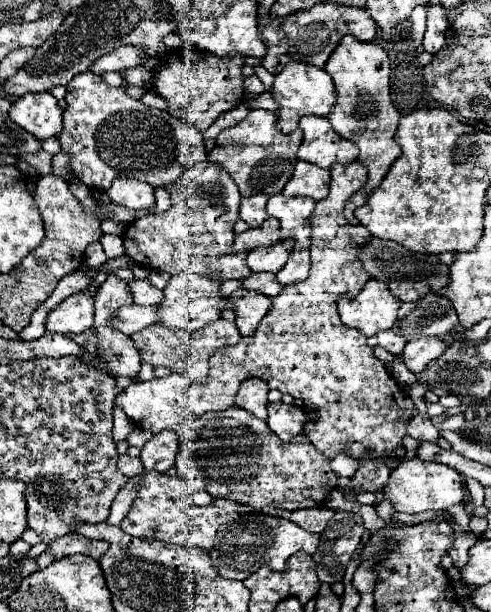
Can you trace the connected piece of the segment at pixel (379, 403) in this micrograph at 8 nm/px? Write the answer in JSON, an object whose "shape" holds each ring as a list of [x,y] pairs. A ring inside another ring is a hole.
{"shape":[[[355,158],[353,162],[347,164],[335,162],[329,170],[331,170],[329,194],[325,200],[315,202],[315,210],[311,216],[311,248],[309,248],[311,268],[307,280],[285,286],[281,294],[273,298],[271,310],[263,316],[263,322],[259,322],[251,338],[243,338],[235,346],[223,348],[215,356],[211,356],[209,374],[203,382],[189,382],[185,376],[171,374],[167,378],[155,378],[151,382],[129,384],[115,398],[115,406],[121,408],[137,428],[145,428],[153,434],[161,430],[177,430],[177,426],[189,424],[209,410],[225,410],[235,404],[235,396],[243,380],[261,376],[269,384],[269,388],[277,388],[279,392],[299,396],[305,402],[307,412],[311,412],[311,408],[319,410],[319,418],[313,424],[305,426],[305,436],[317,446],[317,450],[323,450],[327,458],[335,458],[345,448],[347,442],[363,442],[367,450],[375,452],[373,456],[377,458],[393,456],[393,450],[401,446],[401,440],[407,434],[407,424],[417,414],[413,400],[405,396],[399,390],[393,376],[385,372],[383,362],[373,356],[373,348],[367,344],[365,336],[359,330],[345,326],[337,314],[337,298],[341,294],[355,296],[357,290],[363,286],[363,282],[371,278],[363,270],[355,254],[355,246],[371,240],[371,234],[363,226],[351,226],[343,216],[345,200],[357,190],[361,190],[367,182],[367,168],[359,158]]]}

